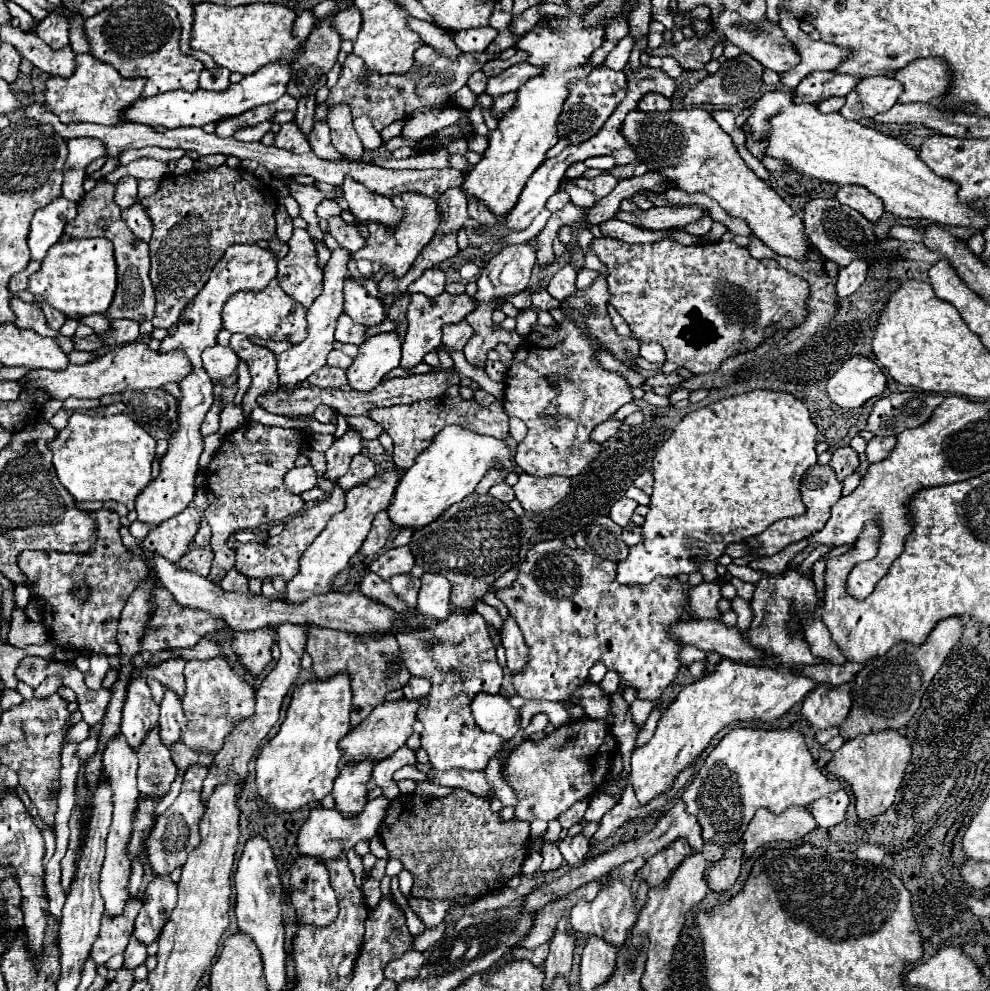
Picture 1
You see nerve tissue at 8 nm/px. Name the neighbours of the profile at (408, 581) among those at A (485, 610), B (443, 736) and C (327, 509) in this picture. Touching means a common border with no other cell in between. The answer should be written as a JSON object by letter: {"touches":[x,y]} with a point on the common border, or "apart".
{"A":"apart","B":{"touches":[400,598]},"C":"apart"}

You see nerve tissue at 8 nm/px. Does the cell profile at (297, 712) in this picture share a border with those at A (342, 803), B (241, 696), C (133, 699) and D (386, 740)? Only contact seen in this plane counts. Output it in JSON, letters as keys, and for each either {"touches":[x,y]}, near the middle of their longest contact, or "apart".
{"A":{"touches":[336,777]},"B":"apart","C":"apart","D":{"touches":[340,747]}}

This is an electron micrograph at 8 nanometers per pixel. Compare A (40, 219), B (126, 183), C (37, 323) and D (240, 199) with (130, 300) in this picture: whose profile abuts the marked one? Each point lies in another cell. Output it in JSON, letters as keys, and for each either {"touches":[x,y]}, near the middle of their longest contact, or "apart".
{"A":{"touches":[72,218]},"B":{"touches":[114,198]},"C":"apart","D":{"touches":[151,281]}}

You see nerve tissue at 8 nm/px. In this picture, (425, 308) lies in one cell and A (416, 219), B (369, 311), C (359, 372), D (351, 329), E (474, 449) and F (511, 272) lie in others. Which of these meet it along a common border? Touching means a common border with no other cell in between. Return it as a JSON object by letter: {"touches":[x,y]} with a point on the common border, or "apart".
{"A":"apart","B":"apart","C":{"touches":[401,354]},"D":"apart","E":"apart","F":{"touches":[473,309]}}

